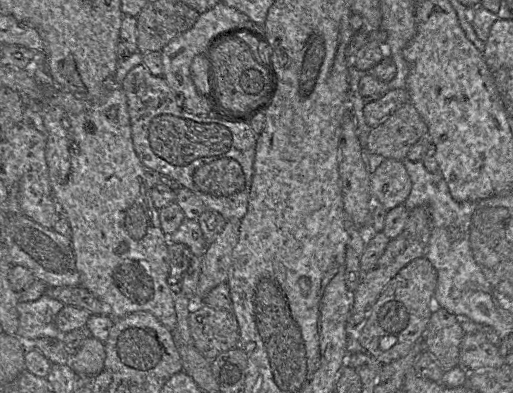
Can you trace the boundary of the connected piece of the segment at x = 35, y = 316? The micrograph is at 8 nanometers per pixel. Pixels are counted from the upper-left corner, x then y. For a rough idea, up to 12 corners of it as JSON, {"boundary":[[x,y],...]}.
{"boundary":[[44,293],[18,302],[17,336],[26,343],[60,338],[64,304]]}

